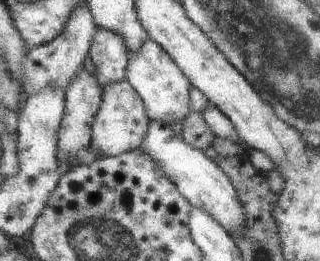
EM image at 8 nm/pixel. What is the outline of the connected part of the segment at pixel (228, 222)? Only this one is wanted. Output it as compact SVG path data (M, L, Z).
M150 120L149 130L145 135L145 142L141 144L141 150L161 166L165 176L177 186L177 190L190 202L195 208L205 210L217 224L230 234L243 232L245 226L245 210L231 180L225 176L225 173L205 155L202 150L195 150L192 146L187 146L183 137L175 136L172 126Z

